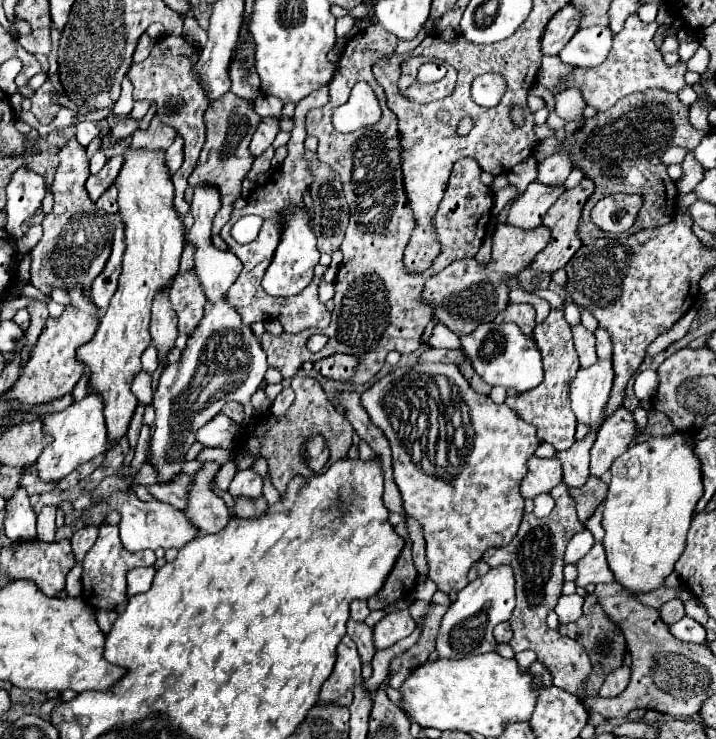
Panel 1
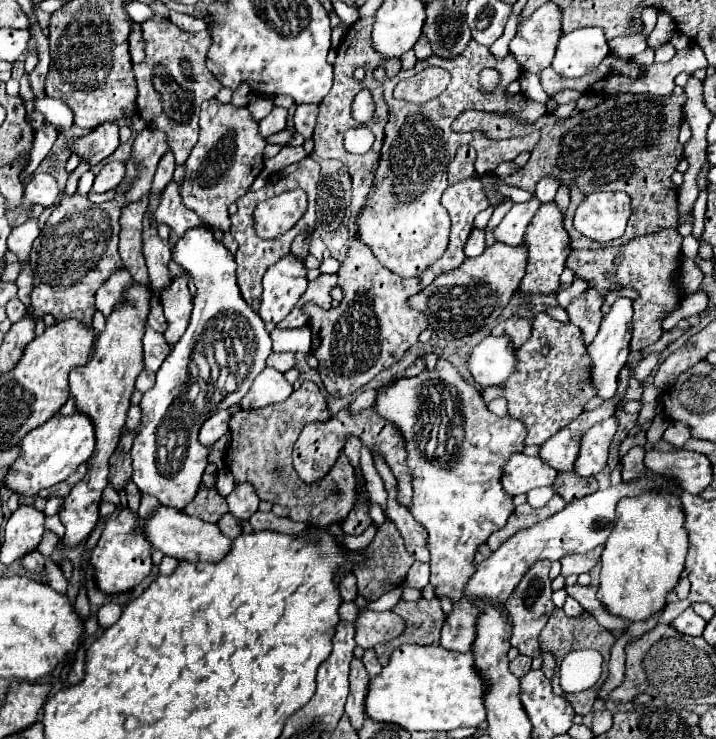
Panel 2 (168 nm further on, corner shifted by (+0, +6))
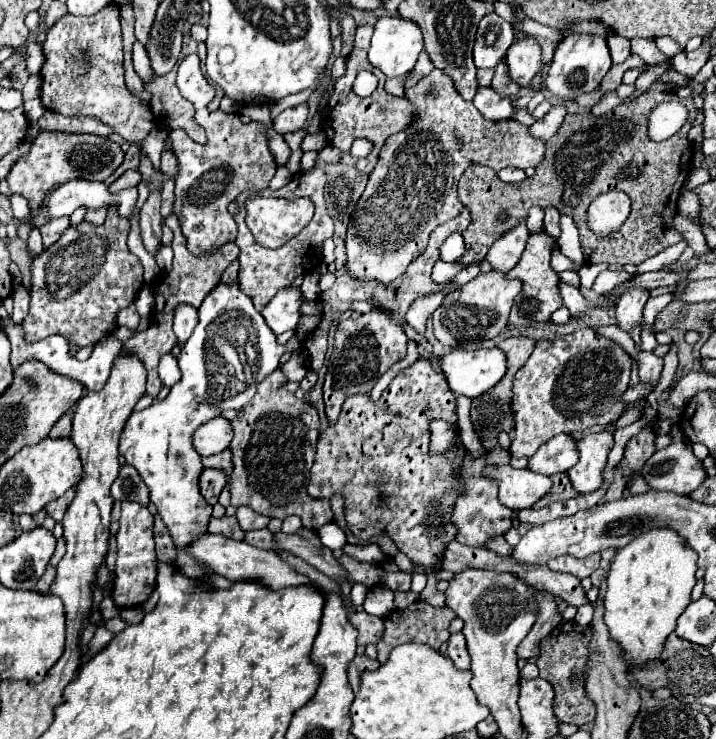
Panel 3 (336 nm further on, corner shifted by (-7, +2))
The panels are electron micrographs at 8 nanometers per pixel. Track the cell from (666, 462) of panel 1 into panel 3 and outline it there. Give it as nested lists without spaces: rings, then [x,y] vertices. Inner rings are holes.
[[[652,528],[642,536],[638,536],[636,540],[632,540],[622,550],[618,550],[606,580],[608,588],[604,596],[604,606],[606,606],[604,622],[608,626],[610,638],[624,652],[624,660],[628,668],[642,668],[646,662],[658,660],[658,656],[664,650],[664,642],[668,634],[674,632],[678,618],[682,616],[684,608],[692,602],[690,594],[692,594],[692,588],[696,586],[696,576],[694,576],[696,568],[698,568],[696,554],[670,528]]]

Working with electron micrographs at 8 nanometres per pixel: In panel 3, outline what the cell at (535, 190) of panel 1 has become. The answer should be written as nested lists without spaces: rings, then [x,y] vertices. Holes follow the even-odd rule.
[[[520,222],[514,230],[510,230],[500,240],[496,240],[496,244],[490,248],[490,252],[486,256],[492,270],[502,272],[502,274],[512,270],[524,252],[528,236],[530,234],[526,230],[526,222]]]

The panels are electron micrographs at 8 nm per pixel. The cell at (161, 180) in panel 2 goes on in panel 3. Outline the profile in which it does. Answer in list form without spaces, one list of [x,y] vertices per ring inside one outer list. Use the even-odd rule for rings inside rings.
[[[166,180],[162,186],[162,218],[168,218],[172,214],[174,204],[174,180]]]

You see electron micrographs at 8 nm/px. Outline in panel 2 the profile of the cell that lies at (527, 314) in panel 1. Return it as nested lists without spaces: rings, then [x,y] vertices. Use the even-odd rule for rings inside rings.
[[[509,316],[507,320],[503,320],[499,324],[499,332],[495,332],[495,334],[501,334],[501,332],[513,336],[513,346],[519,348],[531,336],[531,320],[529,318],[521,318],[521,316]]]

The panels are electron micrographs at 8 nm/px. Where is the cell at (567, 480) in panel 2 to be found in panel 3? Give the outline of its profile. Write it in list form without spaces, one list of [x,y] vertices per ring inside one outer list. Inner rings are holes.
[[[556,474],[556,476],[552,476],[552,490],[548,494],[544,494],[534,504],[534,508],[542,508],[542,506],[546,506],[550,502],[558,502],[558,500],[568,500],[572,496],[578,496],[578,492],[572,490],[572,484],[570,484],[568,476],[566,474]]]

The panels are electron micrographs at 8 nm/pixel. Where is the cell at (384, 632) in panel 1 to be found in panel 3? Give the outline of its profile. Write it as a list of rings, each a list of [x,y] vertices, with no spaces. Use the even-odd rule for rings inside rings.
[[[354,612],[350,614],[350,624],[356,626],[358,630],[358,644],[366,646],[366,644],[376,644],[380,640],[380,636],[384,634],[384,622],[378,616],[370,616],[366,612]]]

